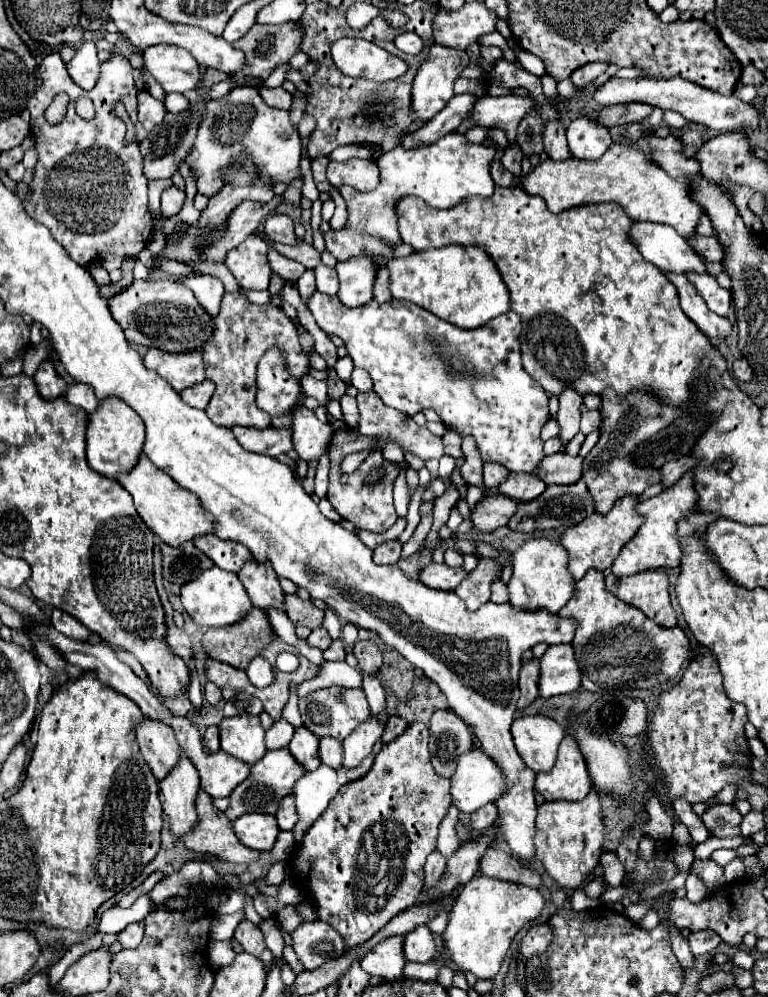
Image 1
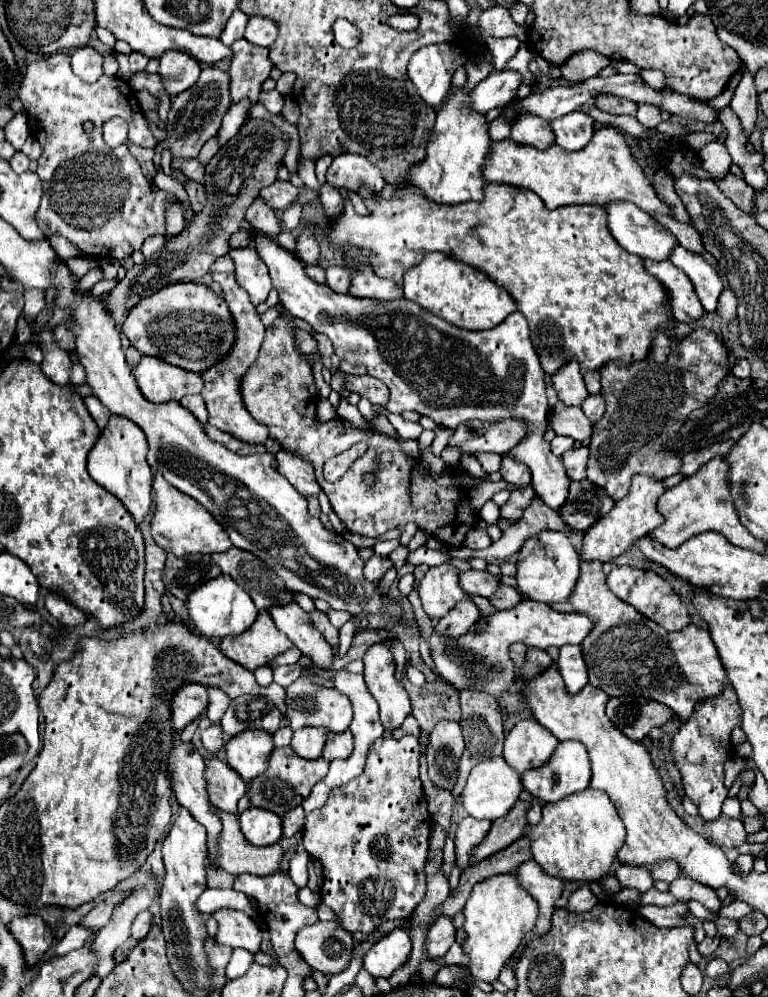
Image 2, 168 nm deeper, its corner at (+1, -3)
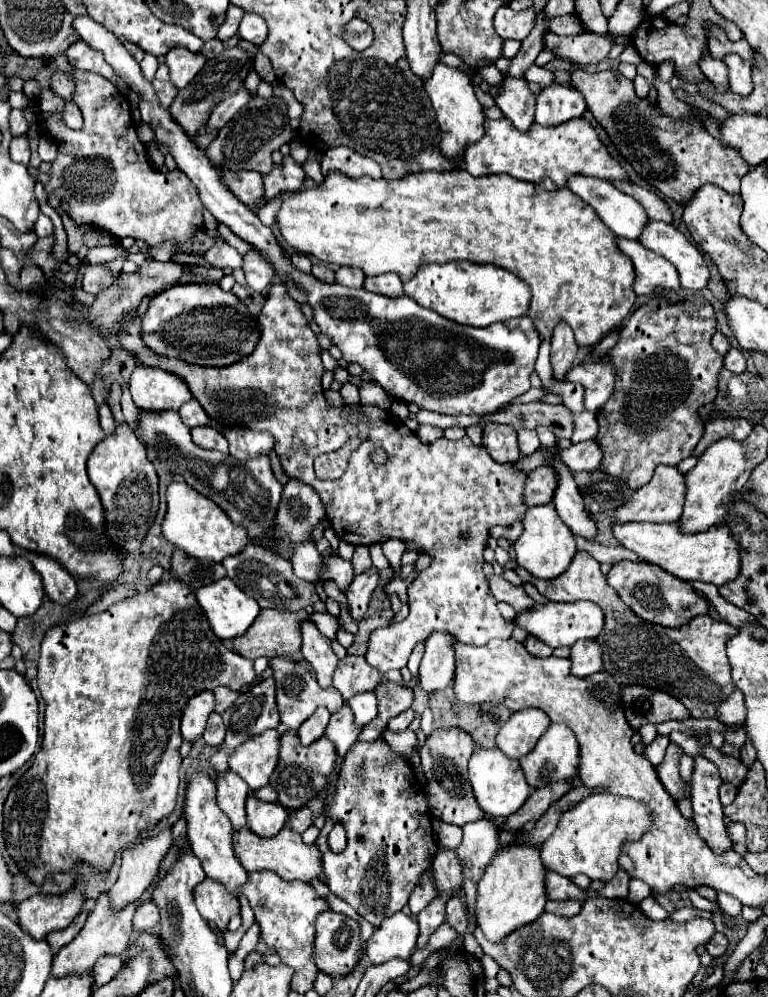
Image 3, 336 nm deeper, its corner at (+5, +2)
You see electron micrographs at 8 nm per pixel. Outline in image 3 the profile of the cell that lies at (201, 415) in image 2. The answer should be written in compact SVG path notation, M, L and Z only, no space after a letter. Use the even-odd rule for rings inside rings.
M189 400L187 404L183 404L179 408L179 416L183 420L185 426L195 428L195 426L207 426L209 418L205 414L205 410L201 408L201 404L197 404L197 400Z

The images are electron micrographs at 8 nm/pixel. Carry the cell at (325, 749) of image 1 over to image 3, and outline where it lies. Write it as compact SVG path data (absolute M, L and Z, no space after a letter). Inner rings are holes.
M343 704L343 708L339 712L331 714L325 736L335 744L339 758L343 758L347 754L347 750L355 744L359 732L361 732L361 728L357 728L357 724L353 720L353 710L349 708L349 704Z

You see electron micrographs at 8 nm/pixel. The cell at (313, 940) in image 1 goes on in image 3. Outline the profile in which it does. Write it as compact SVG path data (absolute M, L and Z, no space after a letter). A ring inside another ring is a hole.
M325 910L317 916L315 958L321 972L329 976L347 976L361 960L363 940L359 922Z

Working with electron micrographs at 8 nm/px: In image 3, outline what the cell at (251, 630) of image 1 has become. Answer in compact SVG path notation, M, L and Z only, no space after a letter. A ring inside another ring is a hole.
M261 610L253 628L249 628L245 636L233 640L235 652L249 660L259 656L295 656L301 650L301 620L309 620L307 610Z

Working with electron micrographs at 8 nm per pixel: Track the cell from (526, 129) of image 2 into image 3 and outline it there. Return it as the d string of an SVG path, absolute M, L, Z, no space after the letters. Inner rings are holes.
M521 78L521 80L509 80L509 84L505 84L505 88L501 88L501 92L493 100L501 108L503 116L507 116L517 130L525 132L535 122L535 94L529 90L529 84L527 84L525 78Z

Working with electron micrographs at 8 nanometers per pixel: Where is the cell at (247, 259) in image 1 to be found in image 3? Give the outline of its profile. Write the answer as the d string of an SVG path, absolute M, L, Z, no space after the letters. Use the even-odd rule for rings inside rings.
M249 252L245 256L243 272L247 284L257 292L265 292L265 288L273 282L273 268L269 268L269 260L265 260L259 252Z

